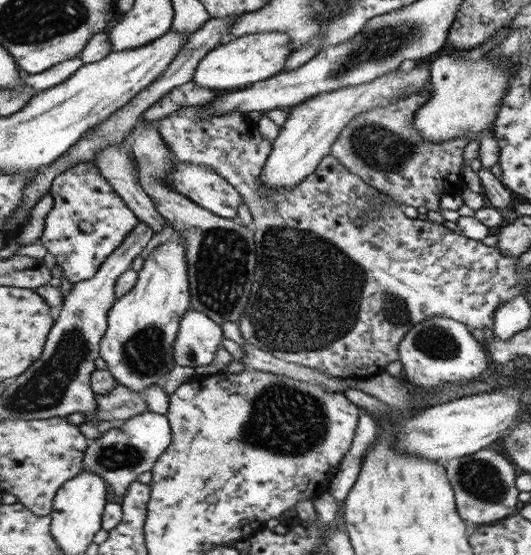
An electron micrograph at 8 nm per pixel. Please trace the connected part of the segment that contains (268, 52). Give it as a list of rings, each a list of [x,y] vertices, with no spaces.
[[[281,31],[259,34],[246,34],[239,38],[227,38],[218,47],[199,61],[194,72],[194,83],[208,89],[225,89],[227,91],[243,90],[253,83],[273,78],[286,67],[288,56],[292,53],[291,35]]]

